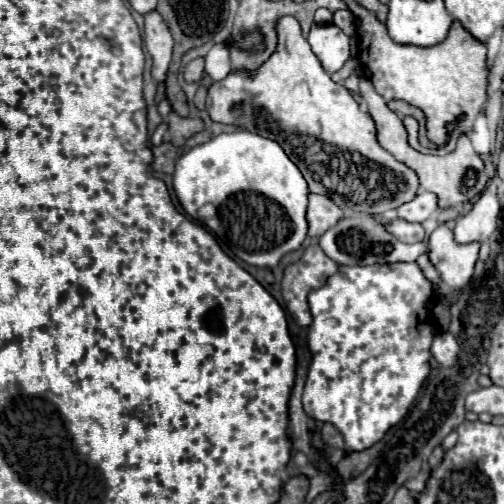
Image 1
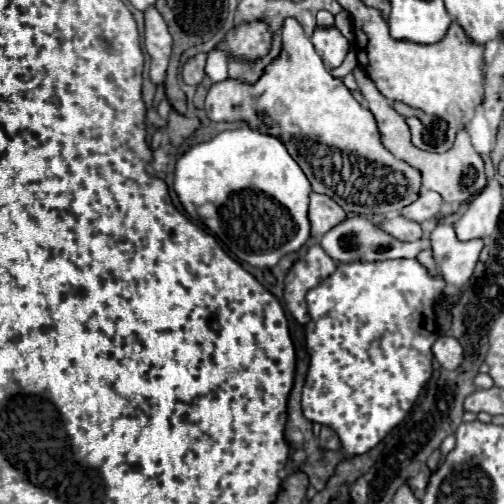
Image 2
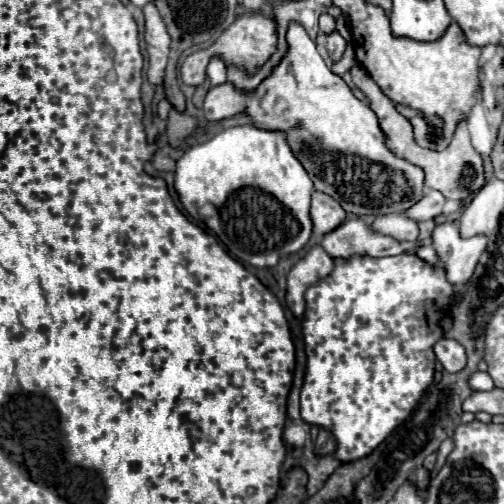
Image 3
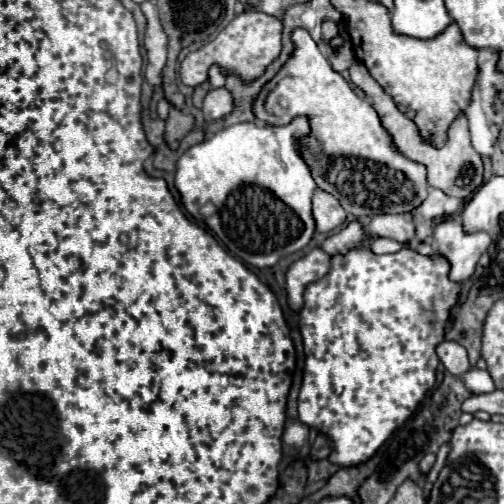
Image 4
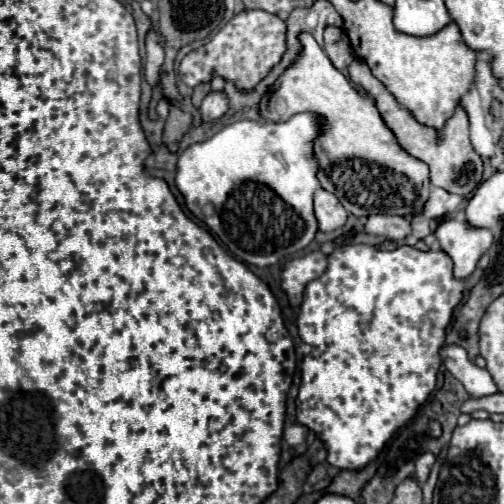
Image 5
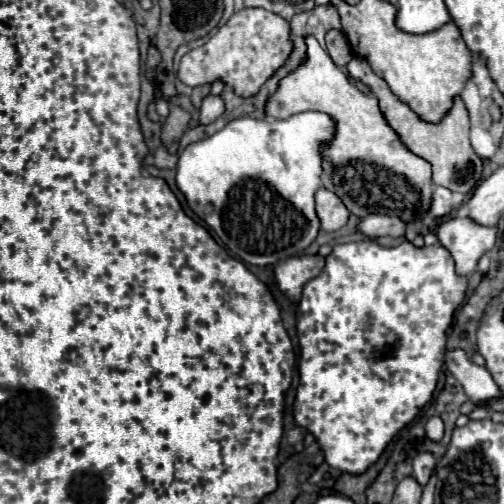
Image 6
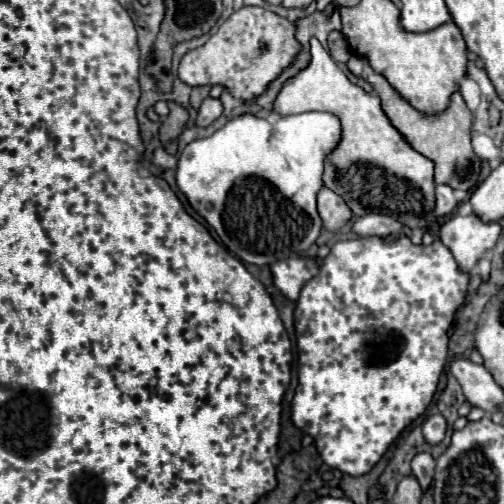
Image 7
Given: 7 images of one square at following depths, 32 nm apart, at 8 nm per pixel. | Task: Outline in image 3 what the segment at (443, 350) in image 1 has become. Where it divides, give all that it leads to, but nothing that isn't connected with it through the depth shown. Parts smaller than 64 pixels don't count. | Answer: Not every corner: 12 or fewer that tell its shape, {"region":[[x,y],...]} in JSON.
{"region":[[442,338],[434,346],[438,362],[448,372],[466,368],[462,344]]}

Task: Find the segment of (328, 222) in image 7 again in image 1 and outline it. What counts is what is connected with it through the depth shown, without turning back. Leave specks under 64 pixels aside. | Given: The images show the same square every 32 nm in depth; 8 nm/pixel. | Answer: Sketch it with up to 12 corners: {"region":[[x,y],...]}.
{"region":[[310,194],[308,236],[320,238],[342,210],[320,194]]}

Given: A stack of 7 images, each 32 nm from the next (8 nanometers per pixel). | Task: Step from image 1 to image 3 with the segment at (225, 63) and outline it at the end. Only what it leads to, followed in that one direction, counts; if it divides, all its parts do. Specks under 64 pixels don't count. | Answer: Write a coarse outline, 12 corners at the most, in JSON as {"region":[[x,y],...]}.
{"region":[[220,58],[208,64],[212,86],[226,82],[226,66]]}

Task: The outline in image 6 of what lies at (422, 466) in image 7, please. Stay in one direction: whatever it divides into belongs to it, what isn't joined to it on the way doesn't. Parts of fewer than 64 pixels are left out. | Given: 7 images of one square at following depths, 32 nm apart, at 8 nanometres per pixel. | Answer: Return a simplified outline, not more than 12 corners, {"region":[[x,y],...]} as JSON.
{"region":[[422,452],[412,462],[414,478],[426,486],[436,460],[430,452]]}

